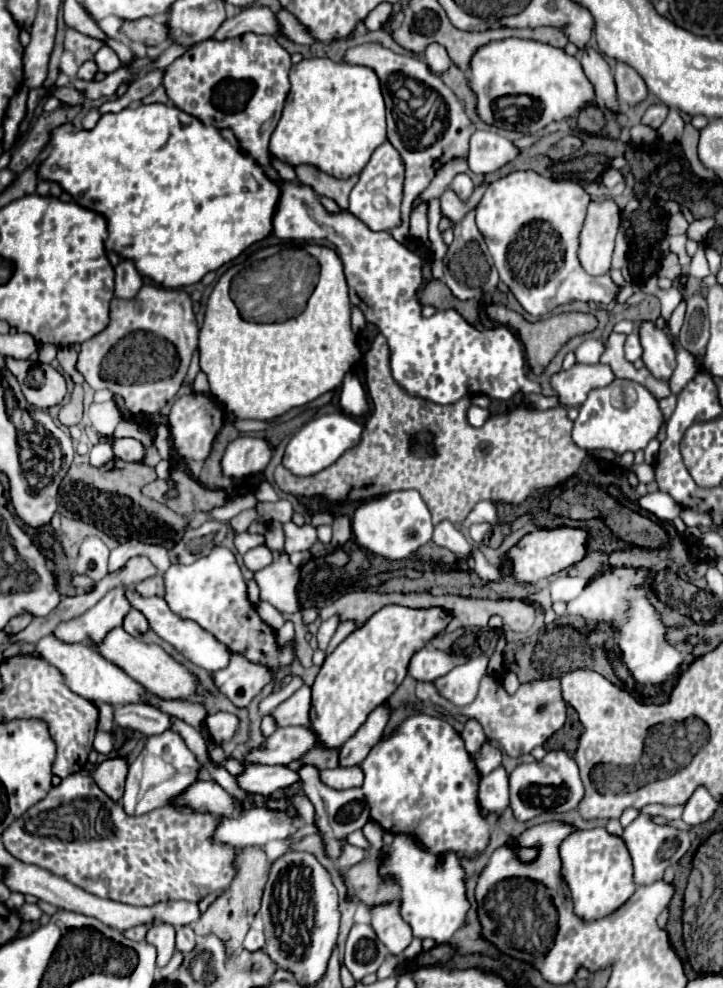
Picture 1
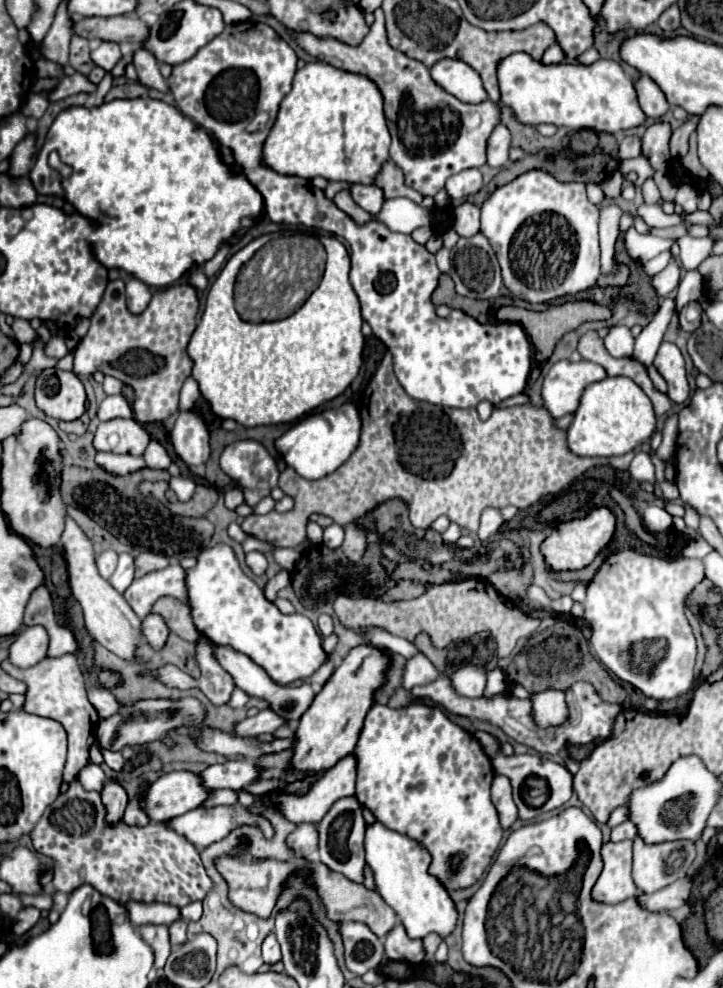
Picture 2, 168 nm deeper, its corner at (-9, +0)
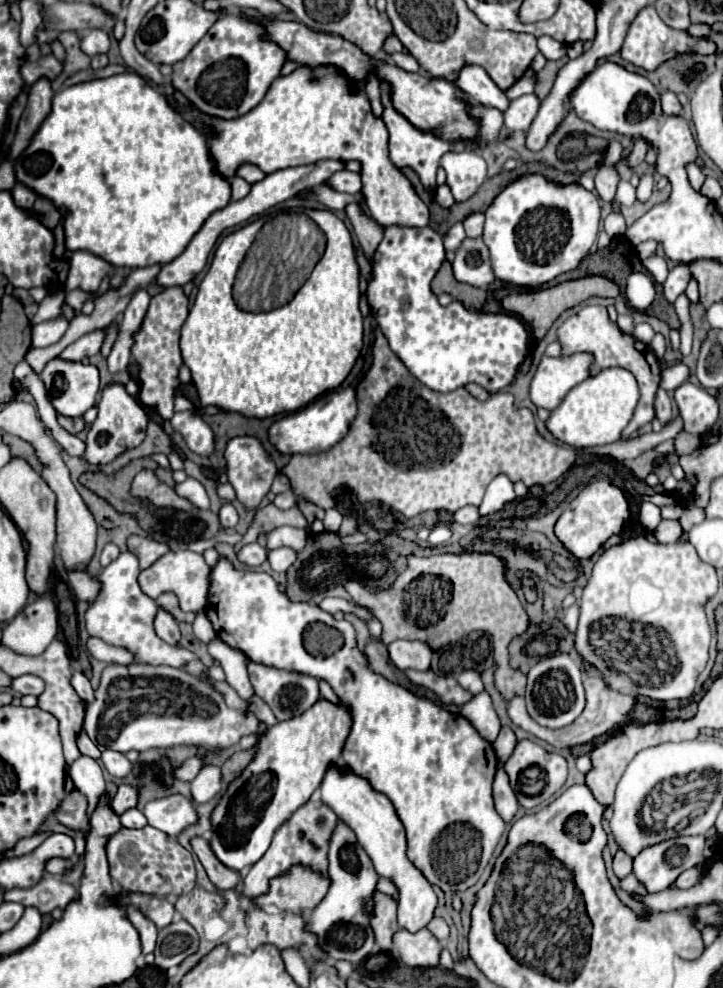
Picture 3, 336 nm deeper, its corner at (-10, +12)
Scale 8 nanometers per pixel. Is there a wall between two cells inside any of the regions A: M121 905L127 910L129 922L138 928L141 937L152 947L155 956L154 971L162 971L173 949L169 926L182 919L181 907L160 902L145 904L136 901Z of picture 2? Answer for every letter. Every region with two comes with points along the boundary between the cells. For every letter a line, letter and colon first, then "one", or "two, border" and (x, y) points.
A: two, border (168, 927), (164, 924), (148, 923), (138, 928)

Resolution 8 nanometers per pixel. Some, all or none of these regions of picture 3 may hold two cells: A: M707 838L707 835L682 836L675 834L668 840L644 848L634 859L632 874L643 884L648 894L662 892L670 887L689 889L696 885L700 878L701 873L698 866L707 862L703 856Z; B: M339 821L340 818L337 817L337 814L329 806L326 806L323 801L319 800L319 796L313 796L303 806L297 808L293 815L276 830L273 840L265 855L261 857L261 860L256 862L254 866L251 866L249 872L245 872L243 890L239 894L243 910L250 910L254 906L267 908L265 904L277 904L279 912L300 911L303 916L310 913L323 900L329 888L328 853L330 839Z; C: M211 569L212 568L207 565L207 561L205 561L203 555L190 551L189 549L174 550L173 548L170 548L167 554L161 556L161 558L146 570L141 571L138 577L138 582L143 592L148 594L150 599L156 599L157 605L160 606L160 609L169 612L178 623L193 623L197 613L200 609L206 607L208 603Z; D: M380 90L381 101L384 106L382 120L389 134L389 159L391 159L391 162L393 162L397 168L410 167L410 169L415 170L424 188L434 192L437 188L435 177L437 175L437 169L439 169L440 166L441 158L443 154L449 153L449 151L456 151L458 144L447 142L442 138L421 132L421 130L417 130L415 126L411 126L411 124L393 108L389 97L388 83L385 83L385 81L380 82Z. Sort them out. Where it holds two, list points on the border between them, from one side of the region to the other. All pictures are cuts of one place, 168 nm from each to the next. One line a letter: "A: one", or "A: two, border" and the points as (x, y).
A: two, border (697, 866), (688, 867), (672, 883), (672, 886)
B: two, border (327, 877), (303, 865), (293, 865), (269, 883), (268, 890), (253, 901), (255, 905)
C: two, border (156, 599), (164, 591), (170, 591), (184, 611), (194, 611), (196, 613)
D: one

